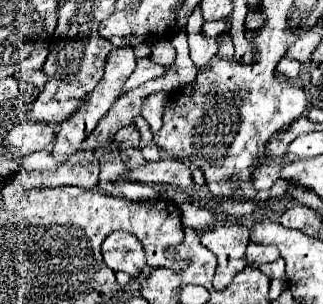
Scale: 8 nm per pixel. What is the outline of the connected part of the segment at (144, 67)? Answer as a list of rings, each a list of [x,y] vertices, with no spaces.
[[[148,57],[136,59],[136,69],[134,69],[134,73],[124,81],[122,91],[136,89],[136,87],[140,87],[142,83],[146,83],[148,79],[156,79],[156,77],[164,75],[166,71],[168,71],[166,67],[158,67],[158,65],[156,65],[156,63],[152,63]]]

